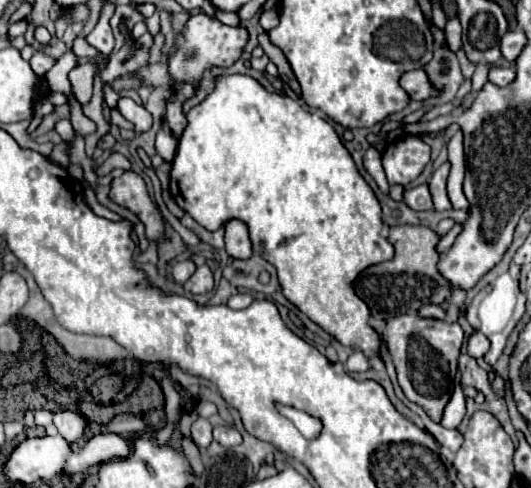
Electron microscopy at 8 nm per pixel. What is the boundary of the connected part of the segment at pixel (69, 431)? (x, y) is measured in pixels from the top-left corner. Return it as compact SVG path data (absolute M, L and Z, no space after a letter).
M69 409L55 411L55 413L53 413L53 423L55 423L55 427L59 429L59 433L61 433L69 443L73 443L77 437L81 437L83 427L85 427L85 419L83 419L81 415L77 415L77 413L73 413L73 415L69 415L69 413L71 413Z

